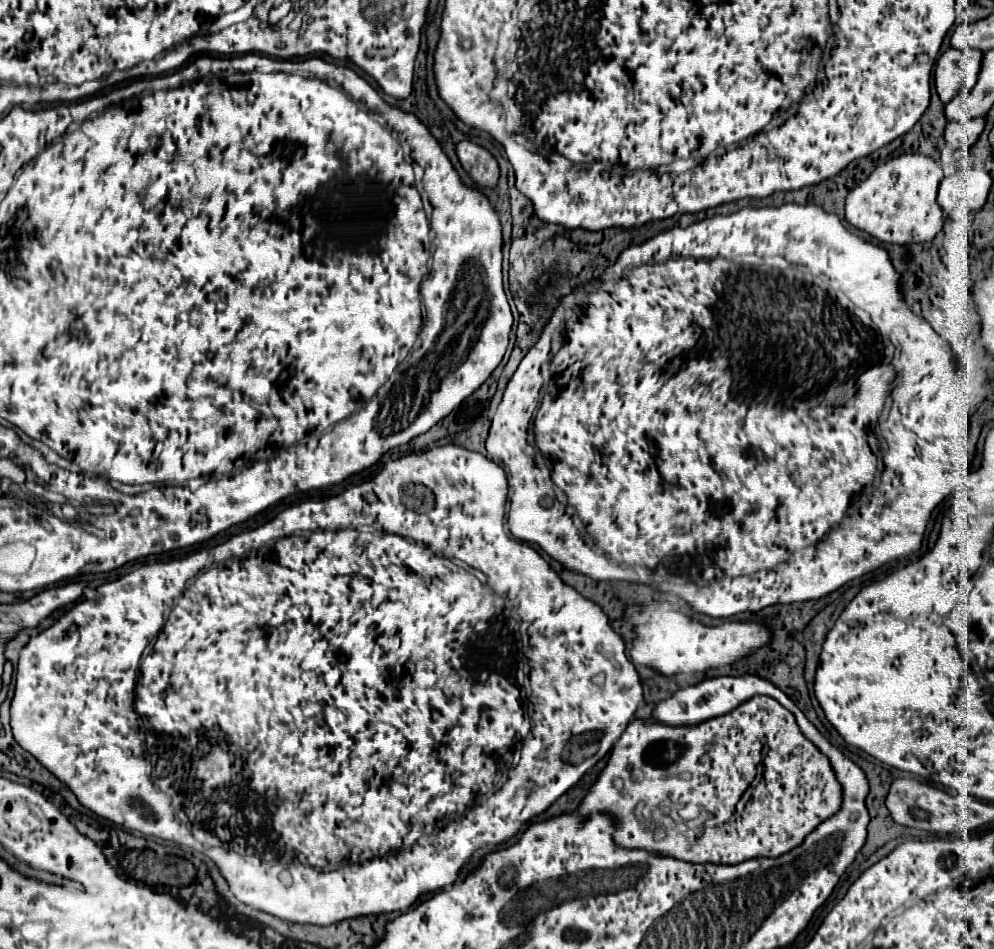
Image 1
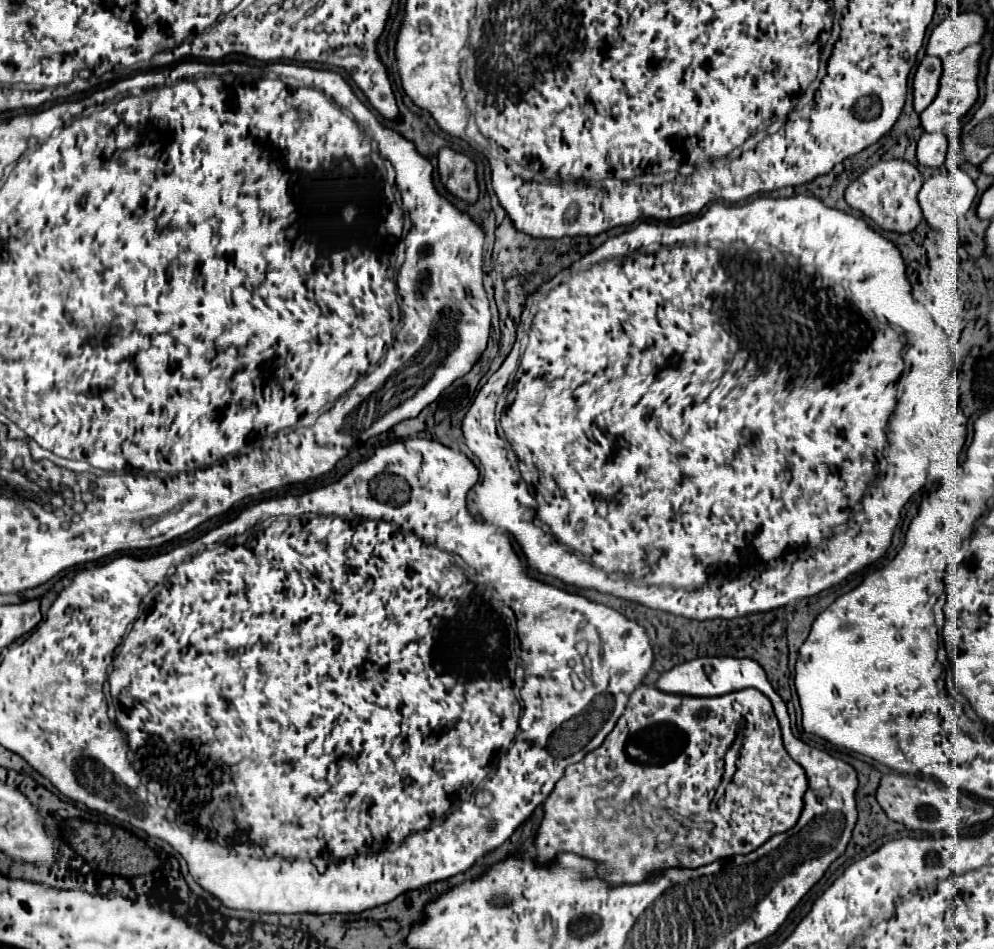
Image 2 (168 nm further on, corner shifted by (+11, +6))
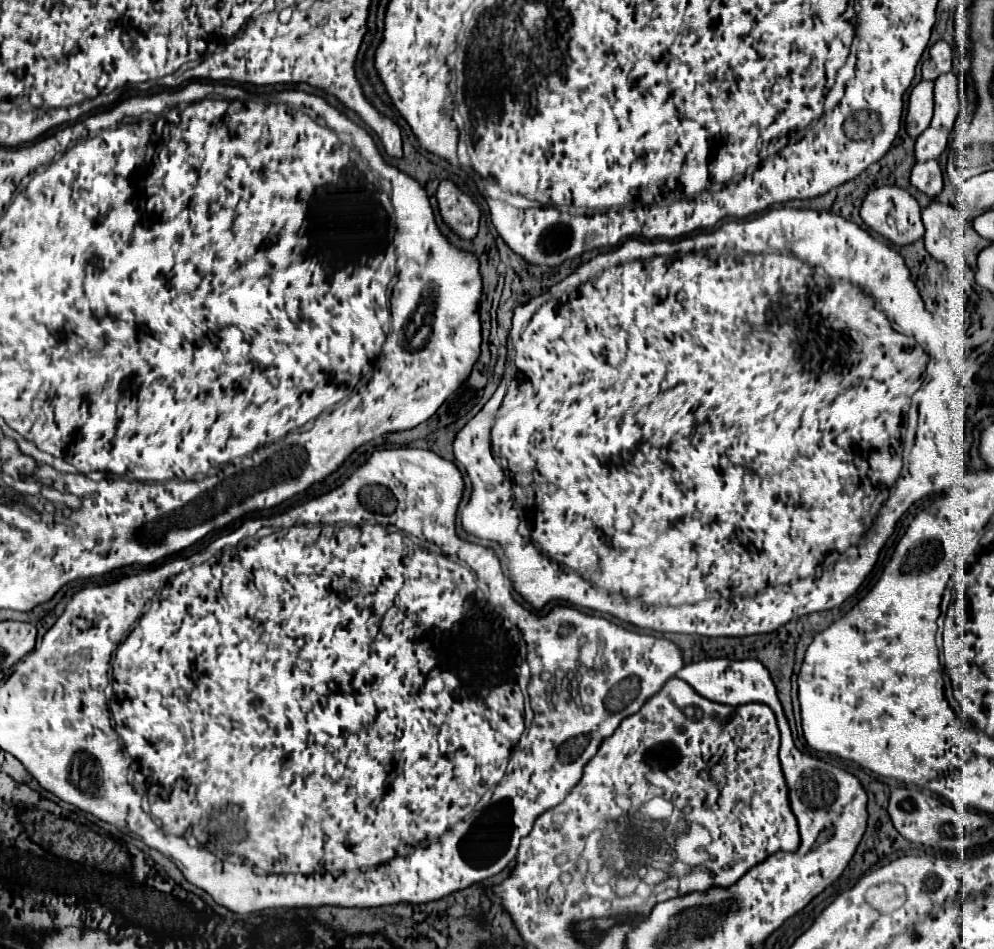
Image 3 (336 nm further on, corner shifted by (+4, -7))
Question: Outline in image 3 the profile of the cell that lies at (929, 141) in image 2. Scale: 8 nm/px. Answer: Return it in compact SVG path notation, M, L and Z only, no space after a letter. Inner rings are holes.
M917 162L911 170L911 184L929 198L935 198L943 190L943 174L939 162Z

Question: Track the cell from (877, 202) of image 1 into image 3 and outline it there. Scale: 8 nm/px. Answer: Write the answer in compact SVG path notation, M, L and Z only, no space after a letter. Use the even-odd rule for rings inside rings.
M883 186L883 188L869 192L867 198L863 200L863 206L861 206L861 218L871 230L885 236L889 242L893 242L897 246L913 244L915 240L923 238L921 208L909 192L905 192L903 188L897 188L897 186Z

